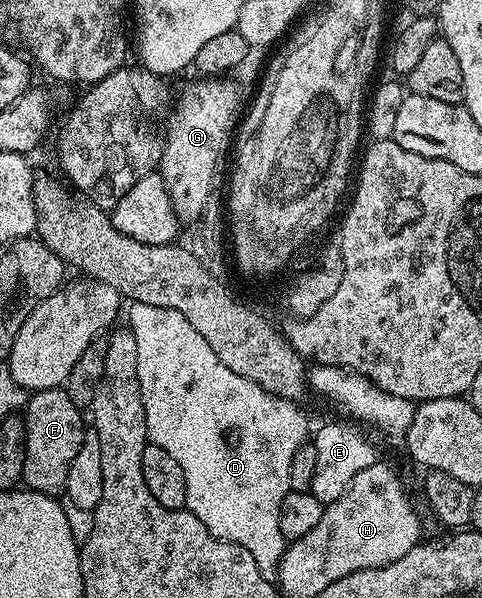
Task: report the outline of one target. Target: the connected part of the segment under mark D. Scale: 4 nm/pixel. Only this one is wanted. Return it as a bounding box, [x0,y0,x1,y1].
[128,303,308,577]

